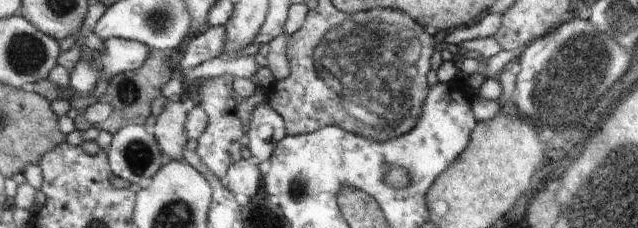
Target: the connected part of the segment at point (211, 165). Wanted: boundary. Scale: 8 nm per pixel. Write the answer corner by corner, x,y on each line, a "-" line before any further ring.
229,77
207,79
203,85
190,86
190,93
195,102
208,114
206,131
197,143
197,155
213,177
224,182
229,169
242,160
240,143
243,135
242,124
235,115
239,100
234,93
233,80

